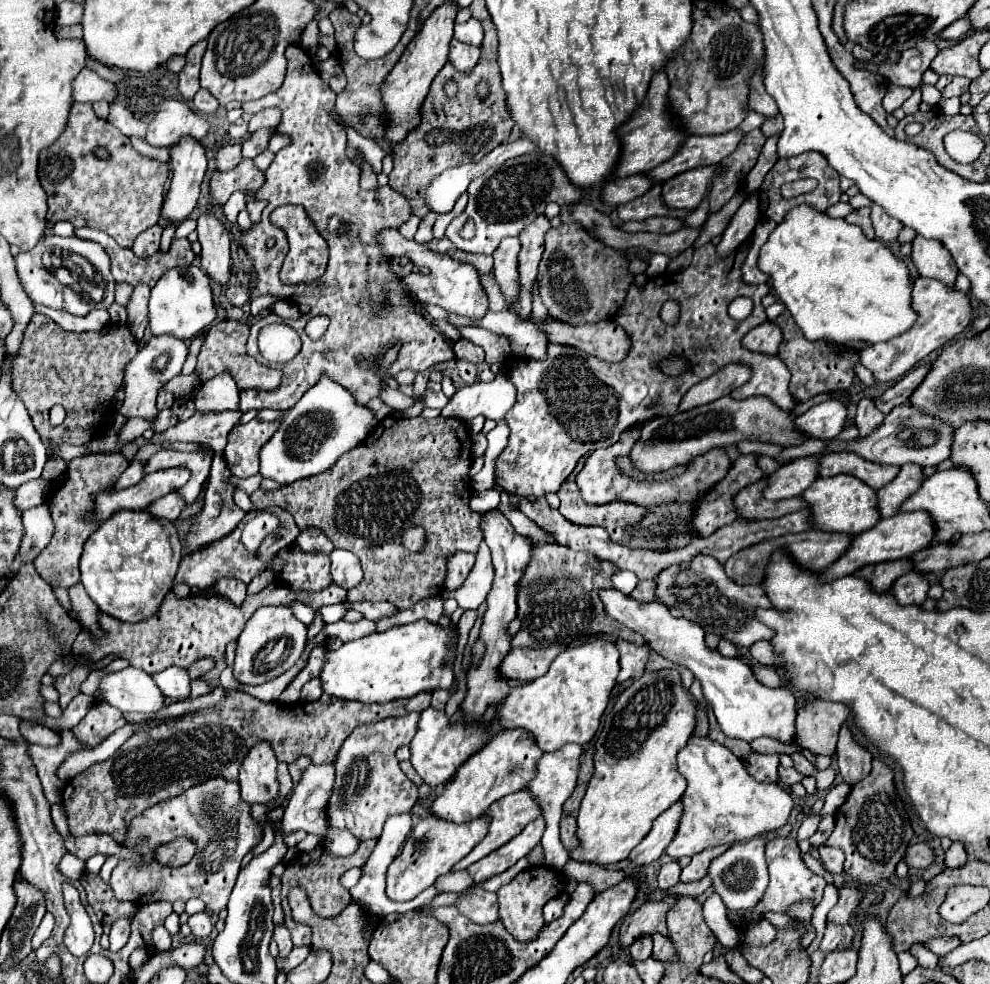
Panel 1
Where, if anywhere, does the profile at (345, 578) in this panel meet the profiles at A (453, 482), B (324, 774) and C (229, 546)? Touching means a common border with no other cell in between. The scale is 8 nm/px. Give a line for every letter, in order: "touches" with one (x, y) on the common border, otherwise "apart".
A: touches (359, 564)
B: apart
C: apart

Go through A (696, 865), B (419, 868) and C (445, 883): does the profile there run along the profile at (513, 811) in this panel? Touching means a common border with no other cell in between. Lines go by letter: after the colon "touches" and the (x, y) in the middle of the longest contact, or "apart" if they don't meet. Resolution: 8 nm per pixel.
A: apart
B: touches (475, 845)
C: touches (458, 870)

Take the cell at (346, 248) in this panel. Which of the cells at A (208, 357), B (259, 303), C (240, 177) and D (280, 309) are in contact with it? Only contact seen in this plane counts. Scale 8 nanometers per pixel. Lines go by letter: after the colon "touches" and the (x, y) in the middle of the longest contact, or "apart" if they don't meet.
A: touches (267, 389)
B: touches (264, 294)
C: touches (262, 184)
D: touches (289, 300)

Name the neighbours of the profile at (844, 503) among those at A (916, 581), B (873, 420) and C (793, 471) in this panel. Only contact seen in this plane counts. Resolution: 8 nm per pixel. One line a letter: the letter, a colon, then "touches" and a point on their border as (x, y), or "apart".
A: apart
B: apart
C: touches (809, 485)

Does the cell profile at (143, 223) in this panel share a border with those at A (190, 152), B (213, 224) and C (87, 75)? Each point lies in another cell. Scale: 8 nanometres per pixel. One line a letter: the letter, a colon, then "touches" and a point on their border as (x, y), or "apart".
A: touches (161, 204)
B: apart
C: touches (84, 102)

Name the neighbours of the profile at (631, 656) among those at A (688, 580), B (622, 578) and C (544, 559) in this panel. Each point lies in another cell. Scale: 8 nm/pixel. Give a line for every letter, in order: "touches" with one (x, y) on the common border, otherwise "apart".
A: apart
B: apart
C: touches (630, 642)

